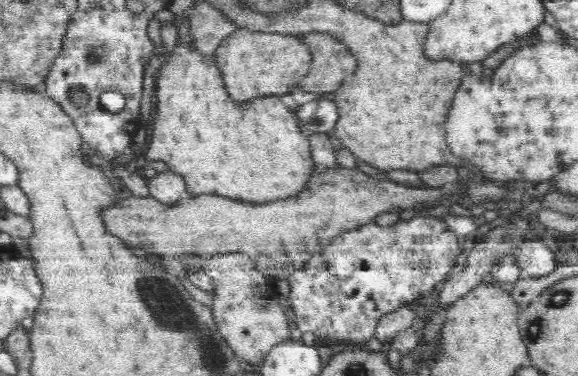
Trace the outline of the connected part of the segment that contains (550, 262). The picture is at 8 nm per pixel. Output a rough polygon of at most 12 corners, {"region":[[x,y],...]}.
{"region":[[540,239],[526,241],[514,254],[528,278],[546,276],[557,255]]}

